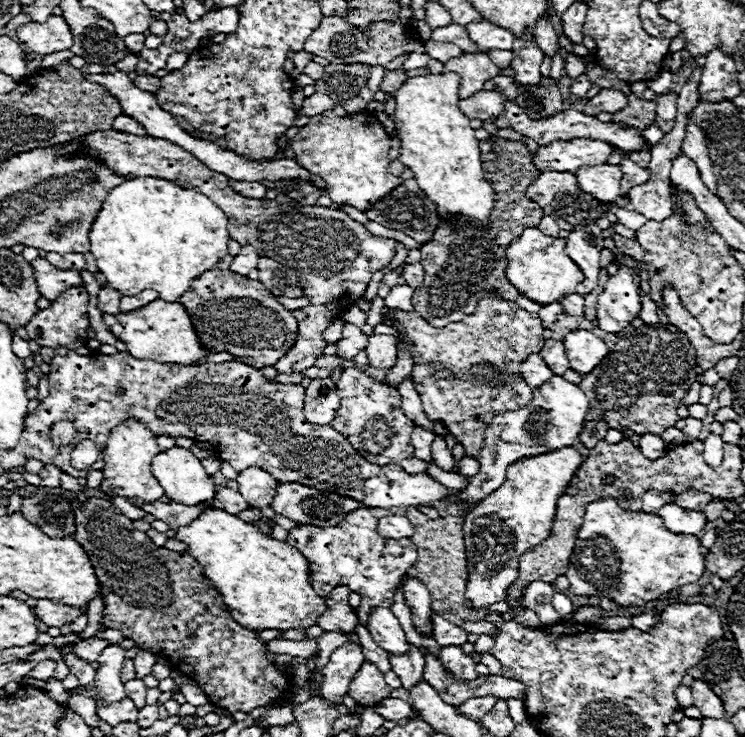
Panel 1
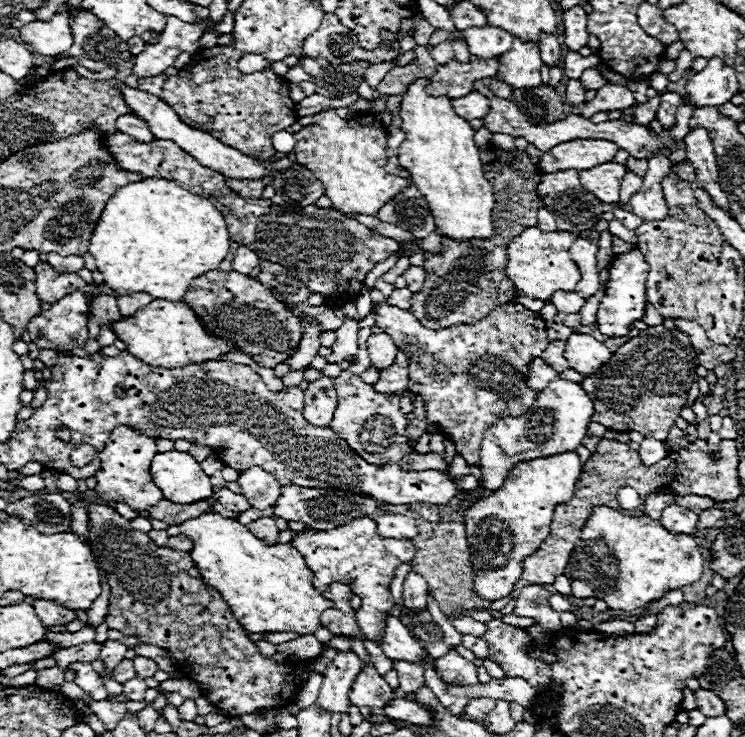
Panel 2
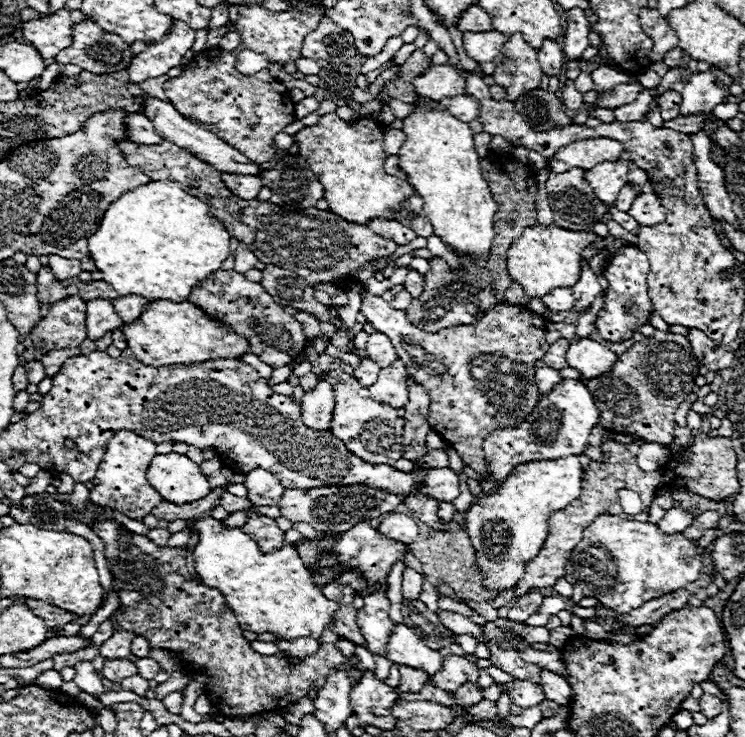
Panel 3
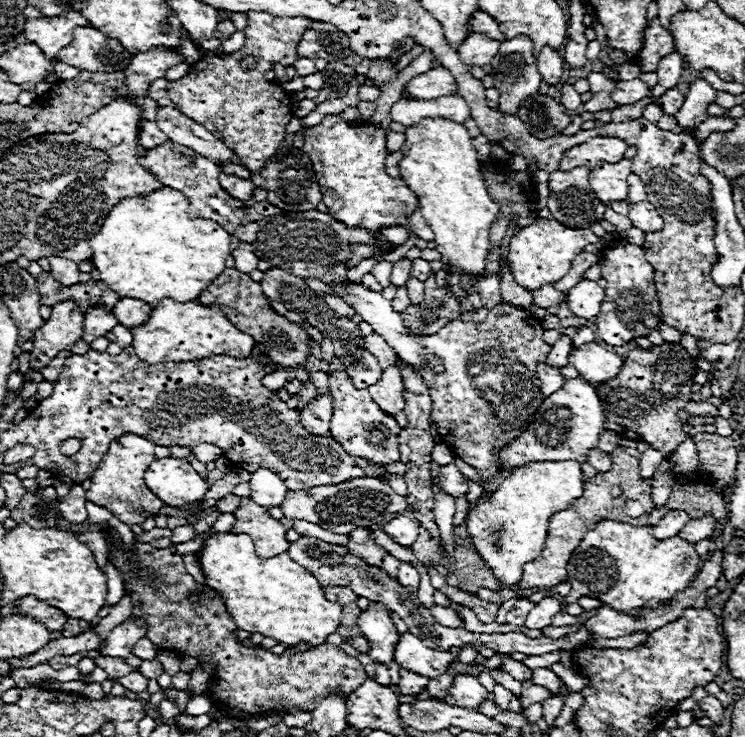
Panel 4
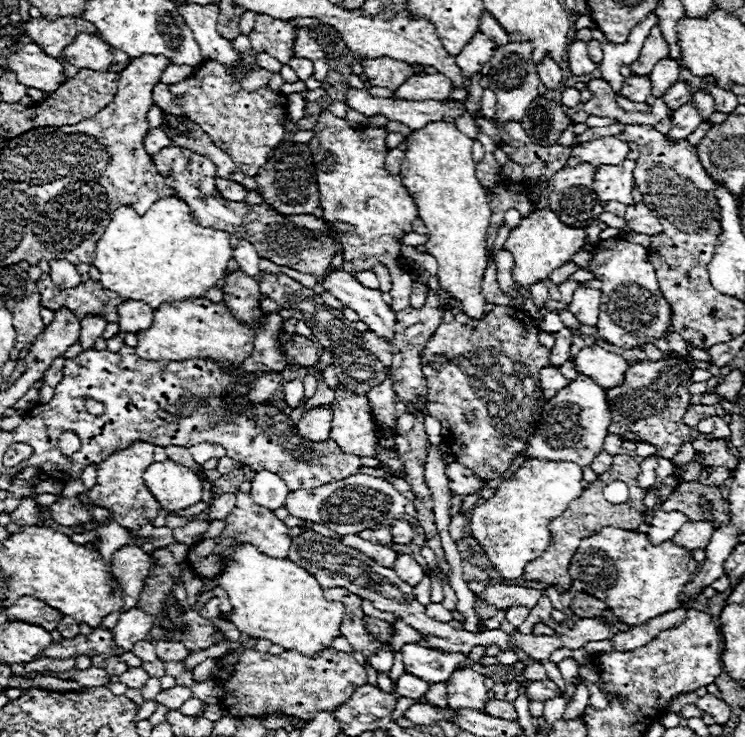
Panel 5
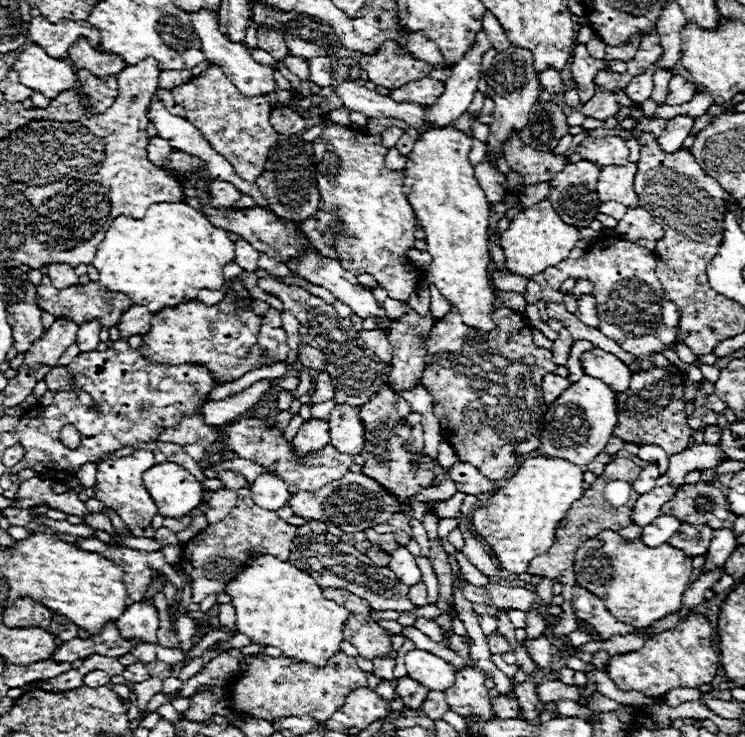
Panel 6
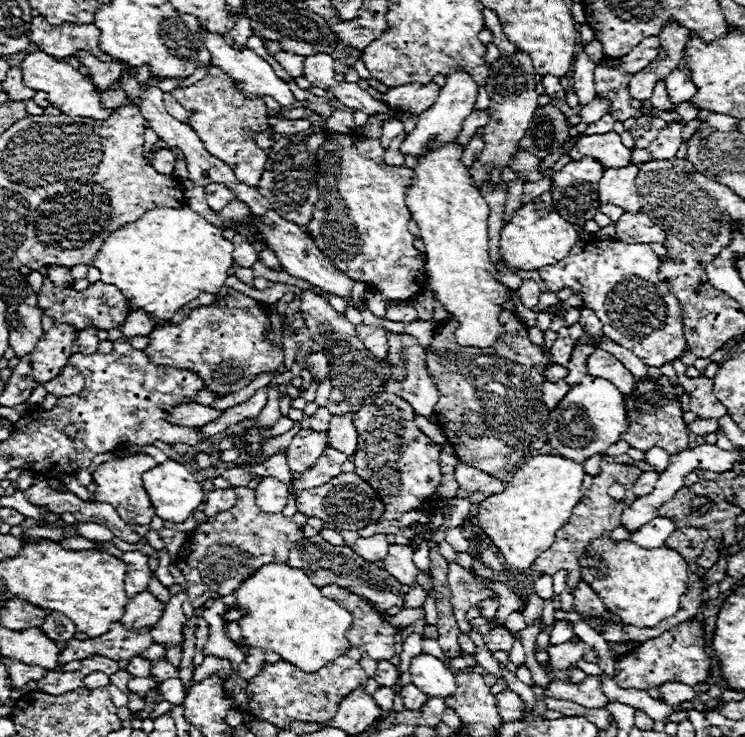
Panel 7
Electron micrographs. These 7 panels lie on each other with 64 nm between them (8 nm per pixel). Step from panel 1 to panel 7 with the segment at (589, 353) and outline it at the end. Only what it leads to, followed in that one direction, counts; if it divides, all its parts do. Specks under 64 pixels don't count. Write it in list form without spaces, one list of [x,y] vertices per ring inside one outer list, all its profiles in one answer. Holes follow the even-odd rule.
[[[596,348],[588,360],[586,360],[586,368],[590,376],[598,376],[598,378],[606,378],[608,382],[612,382],[622,394],[632,394],[632,390],[636,388],[636,380],[634,376],[626,370],[626,366],[622,362],[618,362],[610,352]]]

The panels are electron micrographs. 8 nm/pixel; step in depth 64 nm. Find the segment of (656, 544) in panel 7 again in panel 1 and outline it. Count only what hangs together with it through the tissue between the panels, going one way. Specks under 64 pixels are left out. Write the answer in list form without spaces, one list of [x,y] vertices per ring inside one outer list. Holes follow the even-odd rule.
[[[666,504],[658,510],[660,518],[664,520],[664,524],[668,526],[668,530],[676,532],[676,534],[700,534],[706,526],[704,514],[696,512],[696,510],[686,510],[680,508],[676,504]]]

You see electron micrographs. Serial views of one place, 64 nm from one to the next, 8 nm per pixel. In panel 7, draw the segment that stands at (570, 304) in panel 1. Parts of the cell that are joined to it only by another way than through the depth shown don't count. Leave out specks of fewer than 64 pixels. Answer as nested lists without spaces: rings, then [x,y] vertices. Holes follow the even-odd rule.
[[[522,280],[520,288],[516,292],[518,292],[518,296],[520,296],[520,300],[522,300],[522,304],[526,308],[534,308],[538,304],[540,288],[538,288],[538,284],[534,280]]]

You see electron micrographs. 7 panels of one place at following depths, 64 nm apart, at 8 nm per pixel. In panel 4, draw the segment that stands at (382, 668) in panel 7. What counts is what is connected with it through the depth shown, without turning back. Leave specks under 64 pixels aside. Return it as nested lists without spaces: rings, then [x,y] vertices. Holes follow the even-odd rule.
[[[370,604],[370,608],[360,614],[358,624],[362,634],[372,642],[372,650],[368,652],[368,656],[374,660],[374,664],[388,666],[394,660],[394,644],[398,638],[388,610]]]

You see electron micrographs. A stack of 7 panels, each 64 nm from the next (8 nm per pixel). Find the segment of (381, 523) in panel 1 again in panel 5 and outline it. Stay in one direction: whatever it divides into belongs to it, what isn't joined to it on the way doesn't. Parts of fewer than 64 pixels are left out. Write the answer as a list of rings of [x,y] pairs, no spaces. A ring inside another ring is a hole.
[[[396,520],[392,526],[390,526],[390,534],[392,534],[392,540],[396,544],[410,544],[416,536],[414,532],[414,526],[408,522],[408,520]]]

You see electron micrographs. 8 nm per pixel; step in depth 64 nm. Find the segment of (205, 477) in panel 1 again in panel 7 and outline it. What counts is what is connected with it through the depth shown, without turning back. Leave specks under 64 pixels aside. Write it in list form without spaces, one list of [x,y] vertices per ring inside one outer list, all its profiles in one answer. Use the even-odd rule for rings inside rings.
[[[166,460],[166,462],[154,466],[152,470],[148,470],[142,476],[142,480],[144,480],[144,488],[148,490],[150,502],[156,510],[156,516],[162,518],[162,520],[168,520],[168,522],[184,522],[186,518],[192,516],[192,512],[206,498],[204,490],[196,482],[196,478],[190,474],[190,470],[184,464],[176,462],[176,460]]]

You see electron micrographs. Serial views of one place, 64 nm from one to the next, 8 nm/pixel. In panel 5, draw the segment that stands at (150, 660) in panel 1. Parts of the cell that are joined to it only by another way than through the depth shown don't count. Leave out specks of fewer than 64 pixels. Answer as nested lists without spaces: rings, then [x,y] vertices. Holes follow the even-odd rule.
[[[154,660],[154,662],[144,662],[142,668],[148,672],[148,676],[154,676],[154,678],[162,678],[166,674],[164,670],[164,662],[162,660]]]

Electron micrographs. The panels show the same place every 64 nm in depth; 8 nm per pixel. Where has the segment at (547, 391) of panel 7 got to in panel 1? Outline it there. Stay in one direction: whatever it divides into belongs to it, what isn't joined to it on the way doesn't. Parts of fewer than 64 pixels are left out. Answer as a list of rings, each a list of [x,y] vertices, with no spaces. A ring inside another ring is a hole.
[[[532,354],[528,356],[522,364],[520,364],[520,374],[522,378],[528,382],[528,386],[532,386],[534,390],[540,388],[544,382],[548,382],[548,378],[552,378],[552,370],[548,368],[548,364],[538,356]]]

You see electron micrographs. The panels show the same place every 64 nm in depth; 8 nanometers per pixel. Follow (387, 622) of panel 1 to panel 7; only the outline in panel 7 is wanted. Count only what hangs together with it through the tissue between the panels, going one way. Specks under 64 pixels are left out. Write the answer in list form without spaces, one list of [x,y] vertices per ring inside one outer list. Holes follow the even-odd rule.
[[[418,654],[416,658],[412,658],[410,674],[412,674],[412,684],[420,686],[420,690],[424,690],[428,698],[432,696],[448,698],[456,692],[454,672],[448,670],[442,660],[430,654]]]

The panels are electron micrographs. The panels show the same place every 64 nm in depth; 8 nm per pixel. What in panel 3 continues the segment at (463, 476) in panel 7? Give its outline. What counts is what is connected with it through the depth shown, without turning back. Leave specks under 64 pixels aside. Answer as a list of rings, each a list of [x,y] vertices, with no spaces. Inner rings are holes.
[[[430,468],[424,474],[426,490],[436,500],[452,502],[460,494],[460,478],[452,468]]]

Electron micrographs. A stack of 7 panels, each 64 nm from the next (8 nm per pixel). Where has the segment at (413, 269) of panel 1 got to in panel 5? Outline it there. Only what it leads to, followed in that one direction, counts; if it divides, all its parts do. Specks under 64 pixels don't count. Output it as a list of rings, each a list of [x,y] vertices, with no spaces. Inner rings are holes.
[[[414,282],[412,284],[412,292],[410,292],[410,306],[420,310],[426,302],[426,296],[428,296],[428,286],[422,284],[422,282]]]

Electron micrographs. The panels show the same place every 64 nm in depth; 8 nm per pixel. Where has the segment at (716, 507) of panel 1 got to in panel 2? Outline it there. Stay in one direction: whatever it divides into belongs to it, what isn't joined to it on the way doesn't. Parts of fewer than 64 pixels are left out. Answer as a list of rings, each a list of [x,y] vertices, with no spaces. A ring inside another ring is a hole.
[[[710,508],[710,510],[702,510],[700,512],[700,522],[696,524],[696,530],[702,532],[706,528],[714,528],[714,524],[718,520],[724,518],[724,510],[718,510],[718,508]]]

